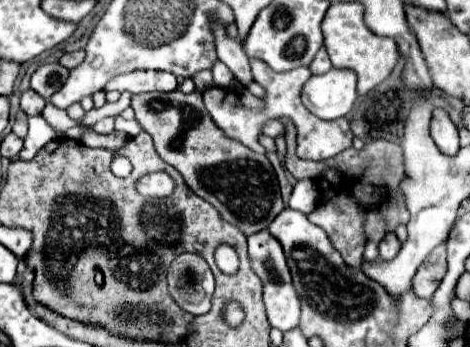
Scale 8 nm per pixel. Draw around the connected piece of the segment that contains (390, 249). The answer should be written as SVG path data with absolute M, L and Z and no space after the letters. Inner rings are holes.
M388 233L388 235L378 243L380 259L392 259L392 257L396 257L398 251L400 251L400 243L398 243L398 239L396 239L394 233Z

